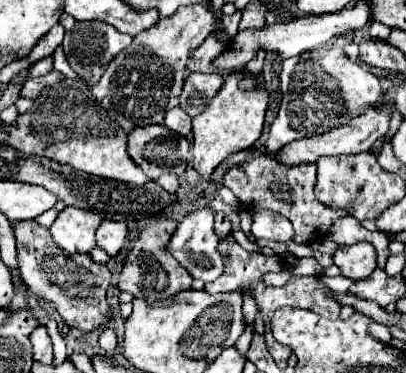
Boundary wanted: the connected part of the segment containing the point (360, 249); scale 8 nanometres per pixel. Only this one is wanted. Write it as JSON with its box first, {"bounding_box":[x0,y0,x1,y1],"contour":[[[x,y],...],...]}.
{"bounding_box":[334,242,376,280],"contour":[[[356,242],[352,246],[338,246],[334,252],[334,264],[342,270],[342,276],[362,280],[376,268],[376,248],[370,242]]]}

